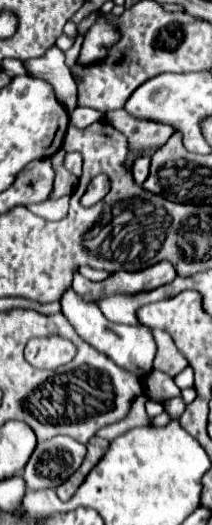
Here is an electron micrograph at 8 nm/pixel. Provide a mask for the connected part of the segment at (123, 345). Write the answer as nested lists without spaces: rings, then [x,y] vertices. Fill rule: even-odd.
[[[72,289],[64,293],[64,299],[60,299],[60,305],[62,305],[62,313],[72,323],[76,333],[86,343],[96,347],[100,353],[104,353],[112,361],[116,361],[122,369],[126,369],[126,371],[130,371],[138,377],[144,377],[152,371],[152,359],[154,359],[154,353],[156,353],[156,345],[154,345],[154,339],[152,339],[152,333],[150,333],[148,327],[144,327],[144,325],[132,327],[132,325],[110,323],[94,303],[86,305]]]

